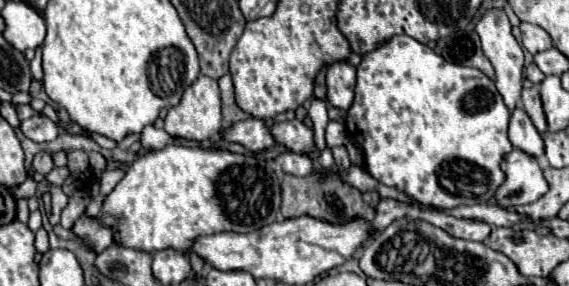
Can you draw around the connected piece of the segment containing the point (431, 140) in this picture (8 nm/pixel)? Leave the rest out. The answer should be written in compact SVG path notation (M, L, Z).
M401 34L401 36L391 36L389 40L385 40L383 44L379 44L373 52L363 54L361 64L357 66L355 98L353 98L351 108L347 110L345 126L347 126L349 138L363 150L363 156L365 156L365 162L367 162L367 170L369 170L369 174L371 174L375 180L379 180L379 182L385 184L385 186L397 188L399 192L403 192L405 196L413 198L415 202L451 210L451 208L457 208L457 206L463 206L463 204L483 204L483 202L481 202L481 196L483 196L483 200L491 198L491 196L495 194L495 190L503 184L505 174L501 172L499 164L501 164L503 156L513 150L513 146L511 146L511 142L509 142L509 138L507 138L509 116L511 116L511 114L509 114L509 110L505 108L505 104L503 104L503 100L501 100L501 94L497 92L493 80L487 78L481 70L447 62L445 58L441 58L439 54L435 54L429 46L425 46L425 44L417 42L417 40L413 40L411 36Z

